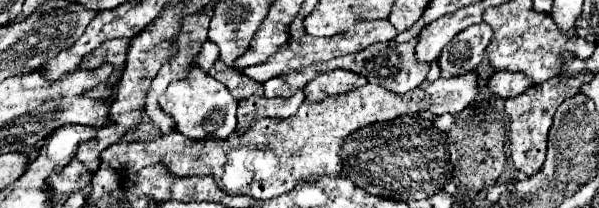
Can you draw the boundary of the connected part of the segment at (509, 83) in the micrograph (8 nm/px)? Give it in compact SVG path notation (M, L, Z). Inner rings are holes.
M495 72L487 80L489 90L499 98L513 98L525 92L531 86L531 80L523 74L511 74L511 72Z

